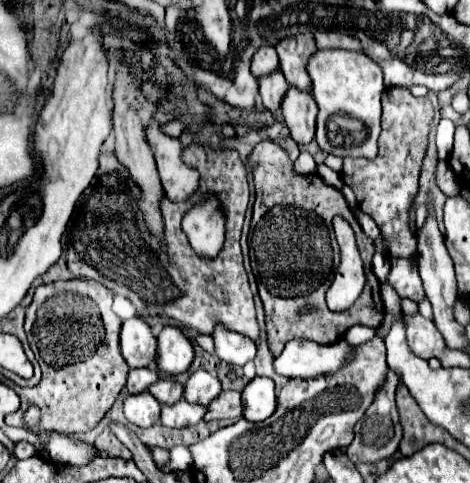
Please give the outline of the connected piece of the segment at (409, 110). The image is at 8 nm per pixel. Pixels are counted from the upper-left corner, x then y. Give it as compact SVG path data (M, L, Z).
M388 87L382 93L382 133L376 159L344 159L342 179L352 187L358 207L380 227L384 235L384 253L388 257L416 257L416 235L410 229L410 207L418 195L418 177L432 117L434 109L426 97L412 97L406 87Z

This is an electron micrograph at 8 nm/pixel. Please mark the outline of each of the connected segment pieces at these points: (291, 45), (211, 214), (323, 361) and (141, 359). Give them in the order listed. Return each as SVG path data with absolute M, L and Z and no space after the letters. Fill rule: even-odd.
M296 33L294 37L280 39L276 45L280 71L284 73L286 81L302 91L310 91L312 83L306 73L306 61L316 51L314 35L312 33Z
M208 199L204 205L194 207L184 215L182 229L190 239L190 245L204 257L216 257L224 243L224 213L216 199Z
M292 339L286 343L282 355L274 359L274 369L284 377L300 379L332 375L352 361L354 349L356 347L346 339L332 345L318 345L308 339Z
M132 317L122 323L120 347L126 363L132 369L148 367L148 363L156 357L156 337L152 335L148 323L140 317Z

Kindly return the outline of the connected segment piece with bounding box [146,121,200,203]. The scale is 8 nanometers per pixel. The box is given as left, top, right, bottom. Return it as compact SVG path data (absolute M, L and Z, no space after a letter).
M152 121L148 125L148 143L154 149L154 159L158 165L160 181L166 183L166 193L170 195L172 189L172 201L186 201L194 193L200 191L200 173L194 167L188 167L182 159L184 145L180 139L168 137L162 133L160 123Z

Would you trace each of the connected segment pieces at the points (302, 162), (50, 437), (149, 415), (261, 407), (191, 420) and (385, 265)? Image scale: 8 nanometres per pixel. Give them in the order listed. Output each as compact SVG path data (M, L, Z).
M302 151L300 157L294 161L294 165L296 165L296 173L300 173L300 175L308 175L308 173L316 171L316 161L308 151Z
M38 433L38 437L46 443L48 457L54 463L62 463L62 465L86 465L96 455L96 449L92 449L86 443L74 441L68 435Z
M148 391L140 395L128 395L124 399L124 415L138 427L152 427L160 421L160 403Z
M254 377L242 391L244 417L252 423L268 419L276 409L274 381L268 377Z
M180 399L172 405L162 405L162 425L166 427L190 427L196 425L206 413L206 407L188 403L186 399Z
M374 253L372 269L374 269L376 277L378 277L380 281L384 281L386 275L388 275L388 269L390 269L390 261L388 261L388 257L384 257L384 253Z

